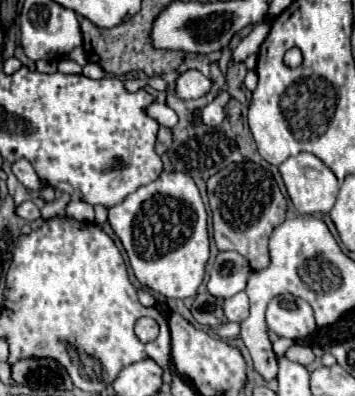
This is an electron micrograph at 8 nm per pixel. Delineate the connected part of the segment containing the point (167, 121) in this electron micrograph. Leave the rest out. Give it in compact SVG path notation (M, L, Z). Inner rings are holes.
M157 102L155 104L149 104L145 108L145 114L151 116L157 124L167 126L167 128L173 128L177 124L177 114L169 106L165 106L165 104L157 104Z

